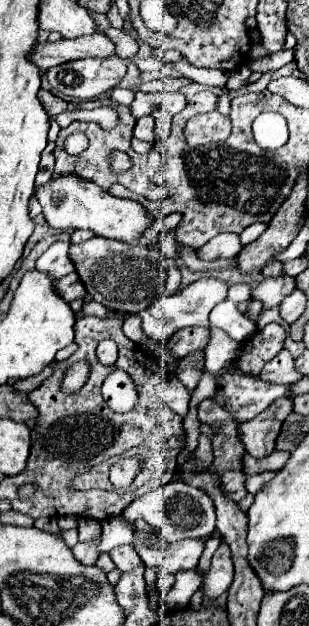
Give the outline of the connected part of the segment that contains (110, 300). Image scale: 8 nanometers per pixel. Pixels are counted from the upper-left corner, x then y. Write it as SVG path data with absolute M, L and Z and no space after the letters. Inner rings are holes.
M92 238L82 244L72 244L68 250L72 264L86 288L86 292L108 310L138 314L152 300L172 296L180 286L180 266L170 258L162 256L156 248L130 246L124 242L114 242L108 238Z

